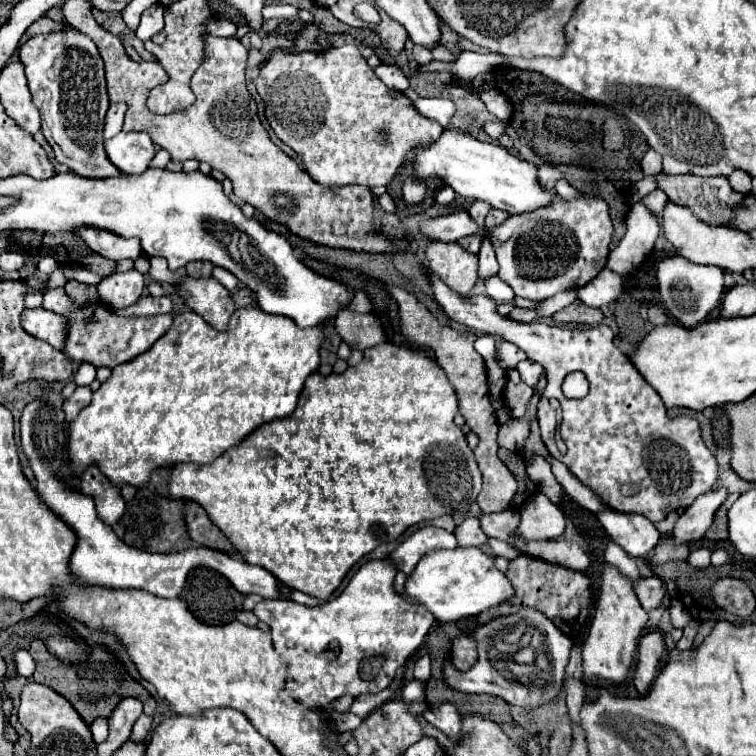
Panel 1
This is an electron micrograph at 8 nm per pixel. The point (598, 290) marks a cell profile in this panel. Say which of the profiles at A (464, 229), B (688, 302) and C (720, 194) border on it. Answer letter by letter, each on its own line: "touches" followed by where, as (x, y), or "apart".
A: touches (591, 278)
B: apart
C: apart

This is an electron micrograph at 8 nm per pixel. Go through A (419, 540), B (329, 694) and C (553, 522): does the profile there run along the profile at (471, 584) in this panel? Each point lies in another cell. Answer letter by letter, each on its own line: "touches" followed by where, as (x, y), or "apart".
A: touches (431, 552)
B: touches (430, 611)
C: apart

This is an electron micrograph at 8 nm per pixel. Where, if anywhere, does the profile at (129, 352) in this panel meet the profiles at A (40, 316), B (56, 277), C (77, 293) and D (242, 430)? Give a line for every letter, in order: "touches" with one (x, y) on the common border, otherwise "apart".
A: touches (63, 322)
B: touches (52, 287)
C: touches (73, 302)
D: touches (150, 347)

